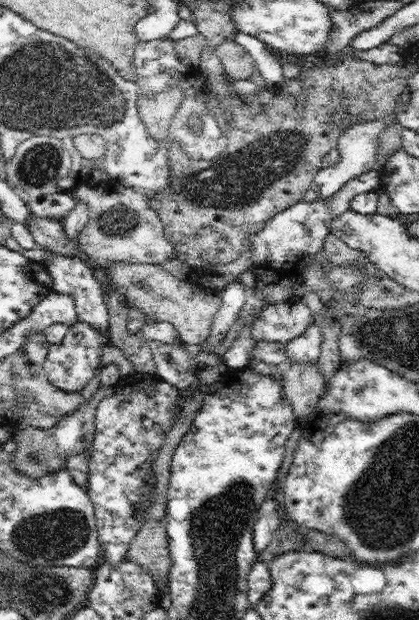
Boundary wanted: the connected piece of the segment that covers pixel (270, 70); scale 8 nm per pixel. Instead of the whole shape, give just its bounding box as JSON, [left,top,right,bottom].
[234,29,284,89]

